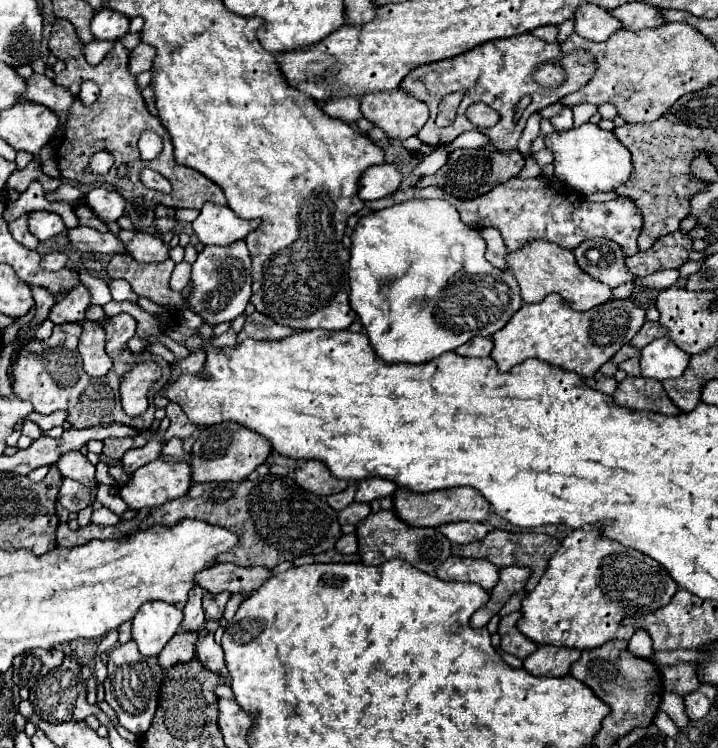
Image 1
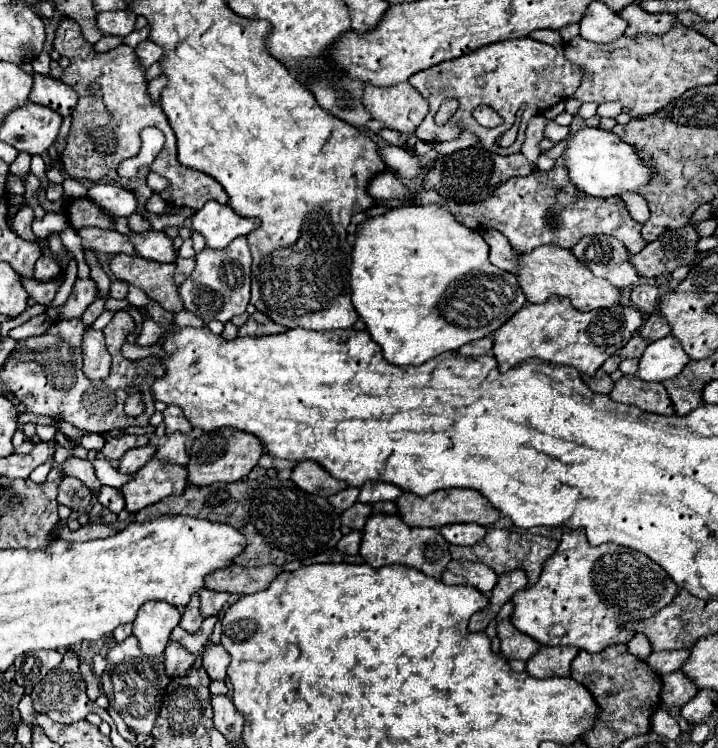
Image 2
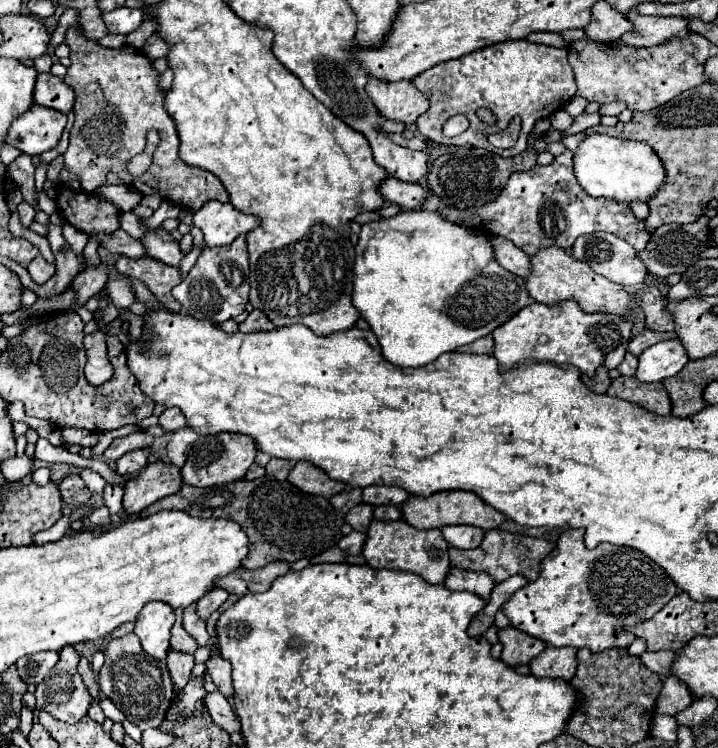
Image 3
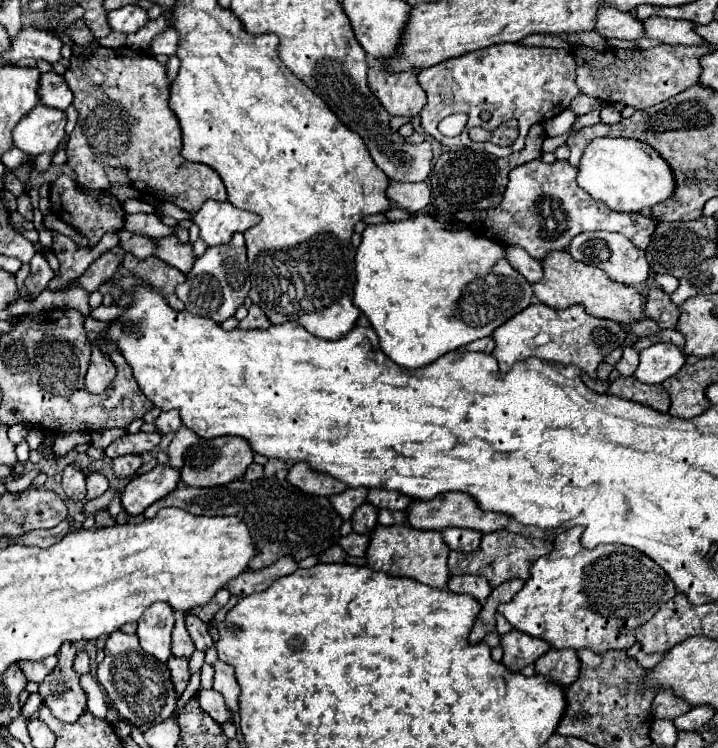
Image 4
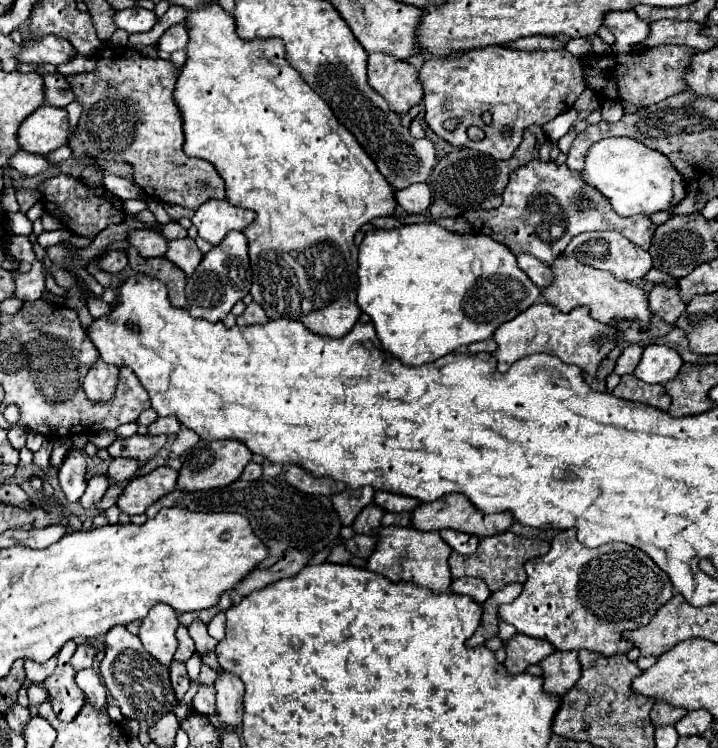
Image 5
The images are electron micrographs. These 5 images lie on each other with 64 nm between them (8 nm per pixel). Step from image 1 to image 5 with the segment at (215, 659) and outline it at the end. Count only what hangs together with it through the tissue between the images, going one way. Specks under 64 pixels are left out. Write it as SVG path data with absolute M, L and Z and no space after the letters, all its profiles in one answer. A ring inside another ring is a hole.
M222 672L216 682L214 688L218 692L218 700L216 700L216 714L218 720L226 726L232 726L236 732L242 728L242 698L244 698L244 684L232 676Z

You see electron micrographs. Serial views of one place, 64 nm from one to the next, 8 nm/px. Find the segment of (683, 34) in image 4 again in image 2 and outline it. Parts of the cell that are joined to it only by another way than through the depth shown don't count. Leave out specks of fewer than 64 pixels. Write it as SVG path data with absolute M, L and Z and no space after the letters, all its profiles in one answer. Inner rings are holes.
M638 4L624 8L620 12L620 16L628 22L624 36L634 36L634 38L640 36L640 34L662 36L664 32L672 30L678 24L678 20L672 14L648 14Z

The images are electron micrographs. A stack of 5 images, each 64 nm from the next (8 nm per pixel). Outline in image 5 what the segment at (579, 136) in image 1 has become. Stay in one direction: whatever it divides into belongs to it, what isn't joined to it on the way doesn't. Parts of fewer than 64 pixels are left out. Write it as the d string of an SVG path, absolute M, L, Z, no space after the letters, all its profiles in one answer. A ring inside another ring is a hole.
M604 138L592 144L582 176L590 186L608 196L612 208L620 216L652 216L656 212L666 212L686 196L684 178L672 168L672 162L664 154L646 148L632 138Z

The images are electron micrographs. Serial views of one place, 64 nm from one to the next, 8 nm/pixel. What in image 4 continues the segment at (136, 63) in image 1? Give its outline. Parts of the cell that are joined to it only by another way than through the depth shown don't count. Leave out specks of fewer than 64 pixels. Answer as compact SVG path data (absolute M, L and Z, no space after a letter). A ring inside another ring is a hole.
M168 28L166 32L158 34L158 36L152 40L150 52L152 52L154 56L158 56L158 54L172 56L172 54L176 52L178 44L180 44L180 34L178 34L178 32L174 32L174 28Z

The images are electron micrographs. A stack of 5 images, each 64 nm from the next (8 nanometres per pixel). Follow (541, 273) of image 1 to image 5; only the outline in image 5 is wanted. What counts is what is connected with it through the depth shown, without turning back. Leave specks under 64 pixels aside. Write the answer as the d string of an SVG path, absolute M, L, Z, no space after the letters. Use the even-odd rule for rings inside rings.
M558 256L552 264L552 270L556 278L548 288L542 290L548 304L556 306L562 312L570 312L578 306L588 306L594 320L614 326L624 334L624 340L630 344L640 344L642 348L646 348L648 344L656 344L658 338L676 328L674 324L664 324L664 320L660 320L660 316L656 316L648 308L644 290L632 282L620 282L610 272L596 270L592 266L580 264L576 258L566 256Z

